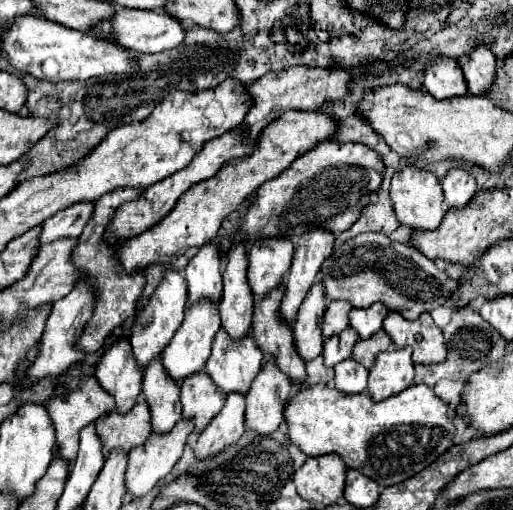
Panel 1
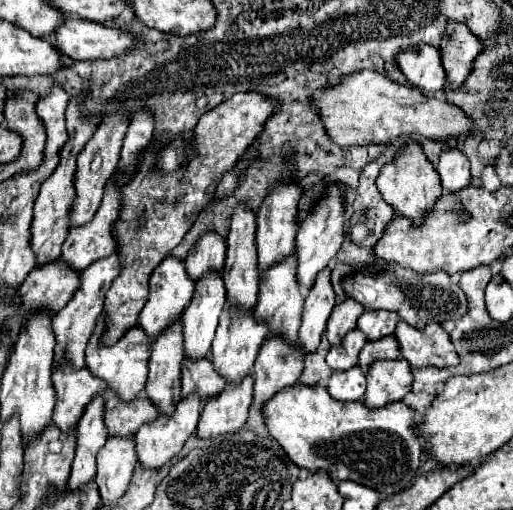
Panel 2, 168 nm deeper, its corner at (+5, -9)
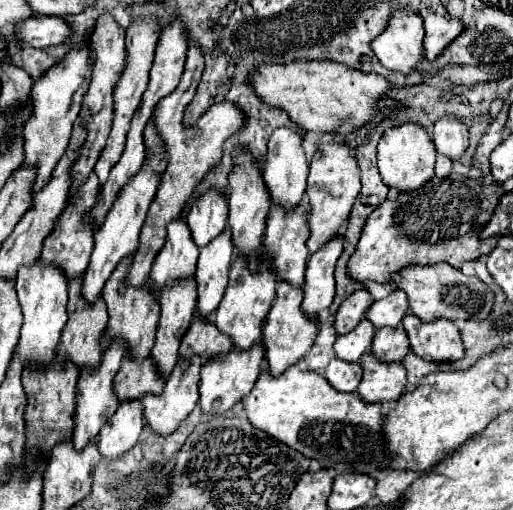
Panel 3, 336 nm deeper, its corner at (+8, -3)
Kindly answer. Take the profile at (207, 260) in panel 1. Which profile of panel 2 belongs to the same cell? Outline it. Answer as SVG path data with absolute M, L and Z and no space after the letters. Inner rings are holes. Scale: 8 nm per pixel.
M215 231L205 233L189 249L189 255L185 259L187 273L197 281L209 269L221 271L221 267L225 263L225 251L227 251L227 243L221 235L217 235Z

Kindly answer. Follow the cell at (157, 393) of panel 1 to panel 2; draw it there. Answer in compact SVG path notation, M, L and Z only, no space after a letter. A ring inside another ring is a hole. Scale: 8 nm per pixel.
M179 317L151 345L145 395L159 407L161 413L173 413L173 407L181 397L183 355L183 323Z

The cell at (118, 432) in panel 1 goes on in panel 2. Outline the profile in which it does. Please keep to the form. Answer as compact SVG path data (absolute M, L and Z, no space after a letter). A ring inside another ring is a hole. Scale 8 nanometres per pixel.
M109 395L105 403L105 423L109 429L109 435L135 435L143 423L155 421L159 415L159 409L155 409L155 403L145 395L135 397L133 401L125 403L119 401L117 395Z

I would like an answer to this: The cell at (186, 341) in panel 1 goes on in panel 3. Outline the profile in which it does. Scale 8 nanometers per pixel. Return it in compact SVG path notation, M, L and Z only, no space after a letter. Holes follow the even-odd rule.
M224 231L220 237L216 237L216 241L210 241L204 249L200 249L196 265L196 285L198 285L196 315L204 321L214 315L222 301L224 289L228 285L232 253L234 247L228 231Z

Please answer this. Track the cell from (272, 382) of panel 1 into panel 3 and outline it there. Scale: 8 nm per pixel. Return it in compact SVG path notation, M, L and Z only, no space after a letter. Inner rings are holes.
M278 283L276 289L276 301L266 317L264 329L262 329L262 345L264 345L264 359L268 365L268 371L272 377L282 375L288 367L296 365L312 347L316 333L318 333L318 321L310 321L302 315L300 303L302 303L302 291L288 285L288 283Z

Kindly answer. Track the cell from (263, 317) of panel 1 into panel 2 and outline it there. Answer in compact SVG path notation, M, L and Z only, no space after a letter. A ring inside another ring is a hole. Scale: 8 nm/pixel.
M297 255L279 261L275 267L269 267L261 277L259 287L259 299L255 305L255 315L269 325L271 333L279 333L285 339L291 339L291 343L297 343L297 331L301 325L301 313L303 313L303 291L297 281Z

